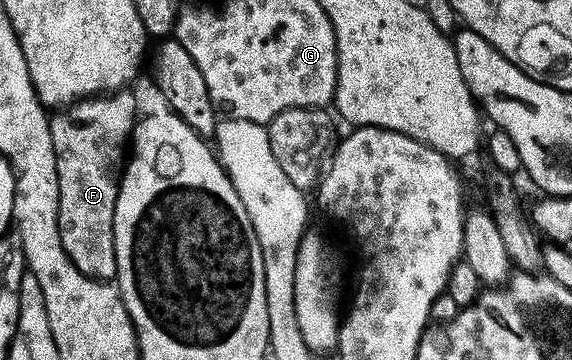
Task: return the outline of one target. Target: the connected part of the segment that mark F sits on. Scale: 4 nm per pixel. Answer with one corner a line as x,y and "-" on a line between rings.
123,88
117,92
107,92
101,96
83,98
77,102
69,103
65,108
57,111
58,115
50,118
50,131
52,132
52,148
56,152
56,176
58,177
58,227
60,228
60,244
64,244
64,252
90,278
110,280
118,273
116,268
116,244
114,243
114,213
116,212
116,200
118,199
118,184
122,181
124,173
124,159
128,154
128,143
131,141
136,125
134,113
138,110
138,102
129,94
129,89

